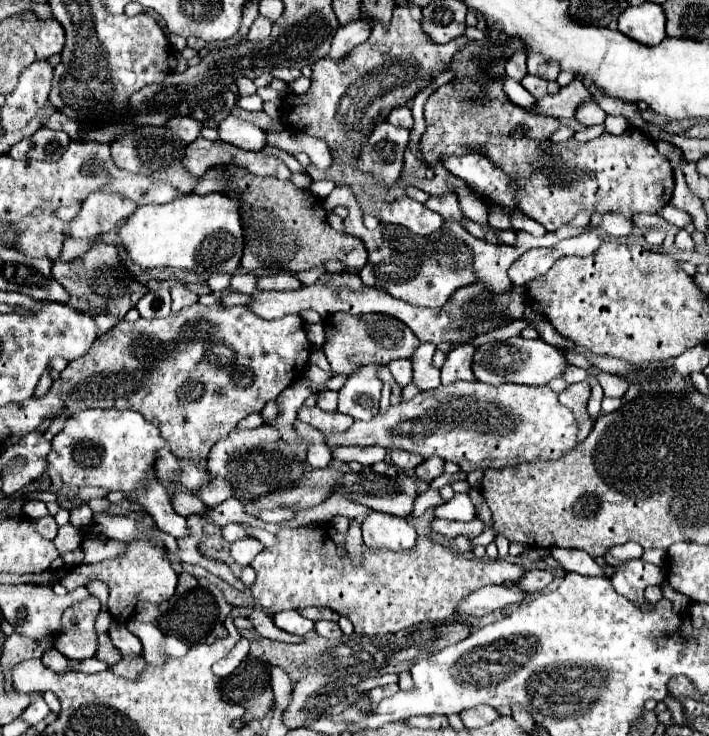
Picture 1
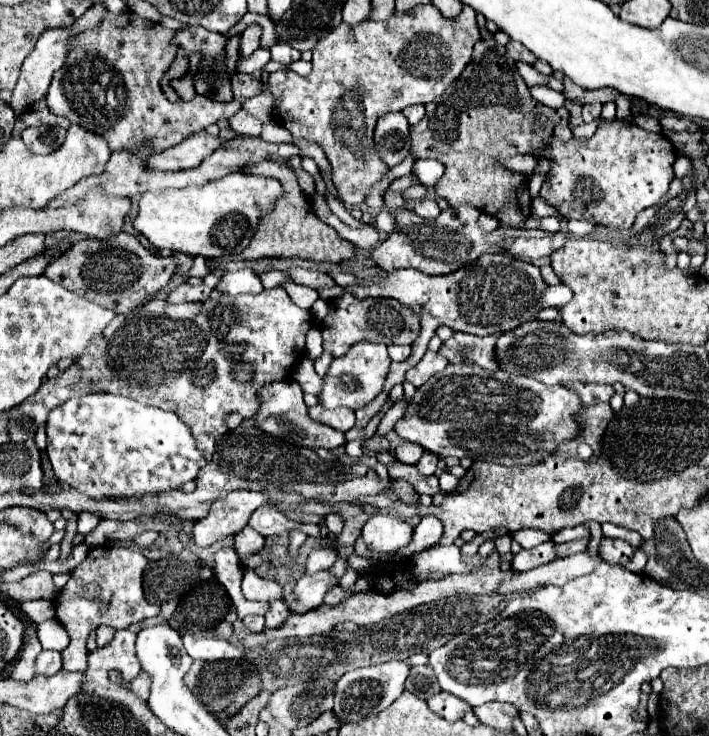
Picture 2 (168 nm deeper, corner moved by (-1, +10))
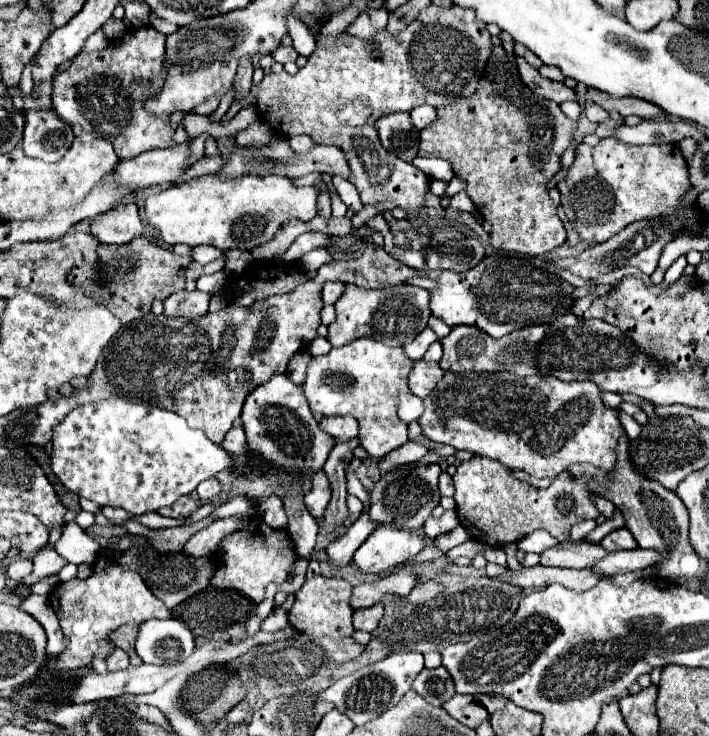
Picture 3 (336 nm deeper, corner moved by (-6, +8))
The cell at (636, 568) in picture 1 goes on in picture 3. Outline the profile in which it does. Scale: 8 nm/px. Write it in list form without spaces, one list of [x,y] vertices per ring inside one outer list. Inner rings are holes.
[[[627,527],[611,531],[607,537],[601,539],[601,545],[607,547],[607,551],[621,551],[621,549],[635,549],[637,543]]]

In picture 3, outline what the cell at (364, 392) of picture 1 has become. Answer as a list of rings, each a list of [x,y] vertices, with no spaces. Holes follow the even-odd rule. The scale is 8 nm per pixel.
[[[363,337],[355,339],[343,347],[333,347],[327,355],[313,357],[307,367],[307,377],[305,383],[301,385],[309,409],[315,415],[353,415],[359,421],[359,443],[365,447],[365,451],[371,457],[383,457],[389,453],[393,447],[401,447],[407,441],[407,423],[403,423],[397,415],[399,407],[399,395],[403,391],[409,391],[409,373],[413,369],[413,361],[403,353],[401,347],[387,347],[381,341]]]

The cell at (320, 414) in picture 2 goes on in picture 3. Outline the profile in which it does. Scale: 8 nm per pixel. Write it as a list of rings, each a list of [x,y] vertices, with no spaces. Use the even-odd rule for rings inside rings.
[[[325,417],[321,421],[321,429],[333,437],[335,443],[345,443],[345,441],[351,441],[357,437],[359,433],[359,425],[357,425],[357,419],[353,417]]]

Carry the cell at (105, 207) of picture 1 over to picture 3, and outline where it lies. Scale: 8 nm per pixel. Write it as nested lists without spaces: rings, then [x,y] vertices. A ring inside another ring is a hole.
[[[135,203],[117,205],[115,209],[97,215],[91,223],[91,235],[95,235],[101,243],[125,245],[135,237],[141,237],[145,231],[139,209]]]

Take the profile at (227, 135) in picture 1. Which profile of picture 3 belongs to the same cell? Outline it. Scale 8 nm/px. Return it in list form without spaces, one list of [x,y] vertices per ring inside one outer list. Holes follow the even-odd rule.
[[[295,135],[295,137],[289,137],[289,145],[295,153],[309,153],[313,149],[313,139],[307,137],[307,135]]]

